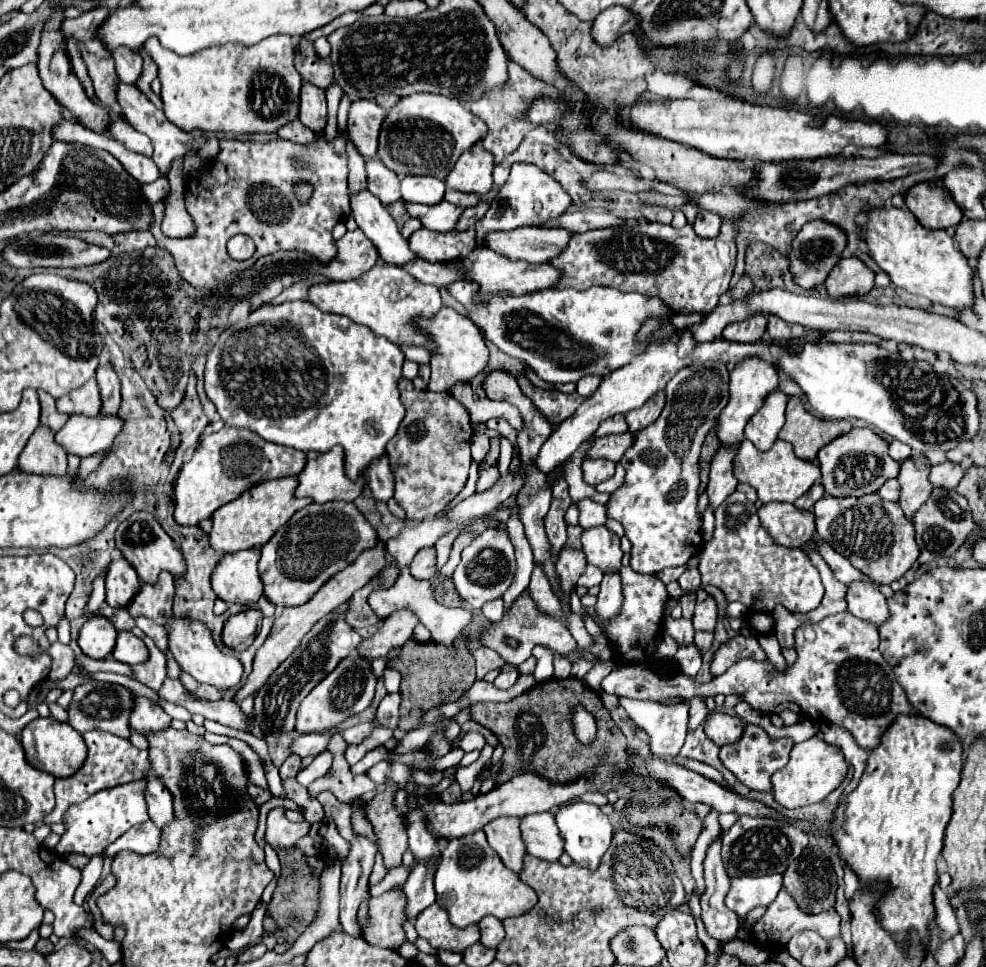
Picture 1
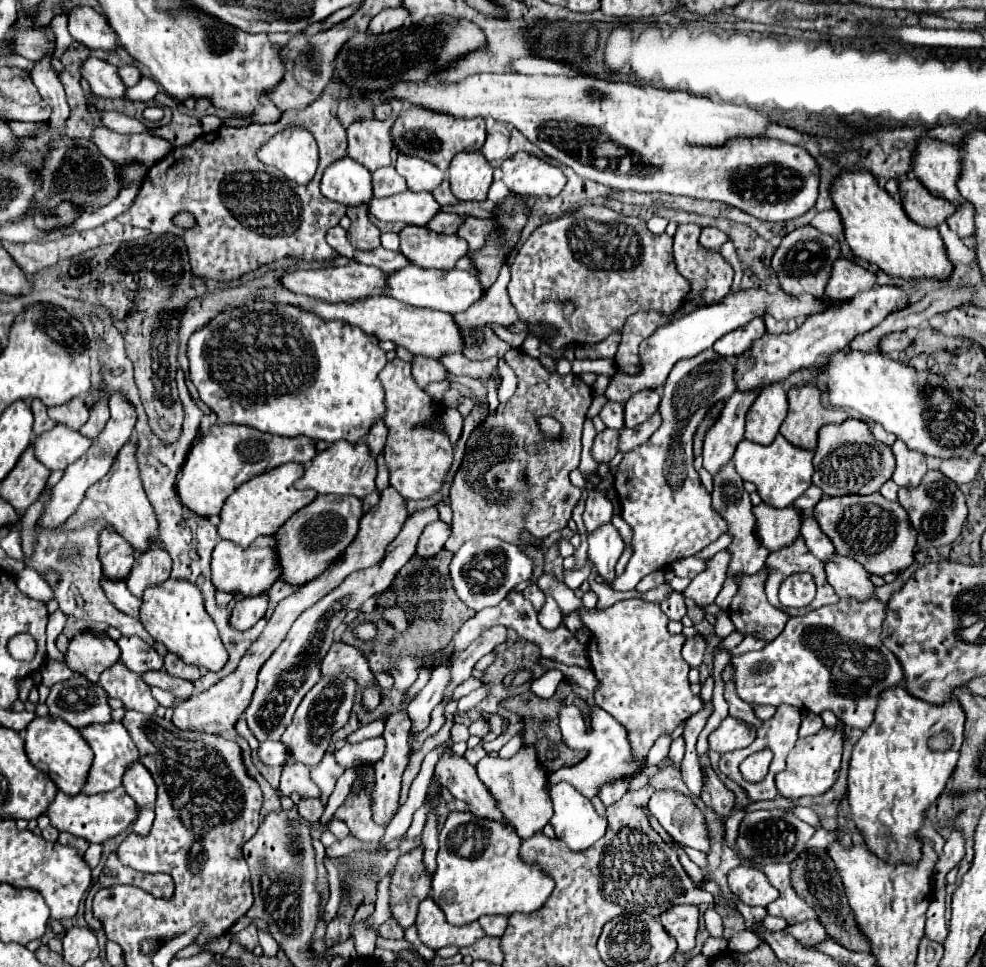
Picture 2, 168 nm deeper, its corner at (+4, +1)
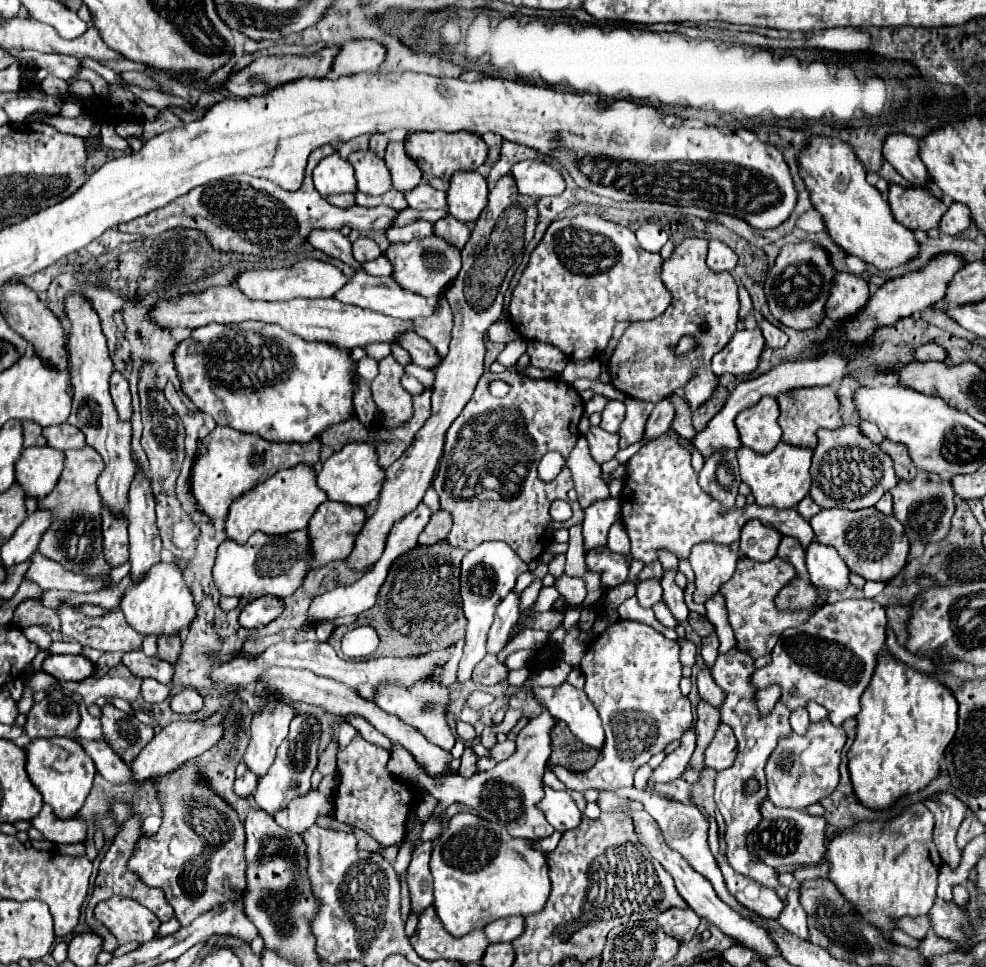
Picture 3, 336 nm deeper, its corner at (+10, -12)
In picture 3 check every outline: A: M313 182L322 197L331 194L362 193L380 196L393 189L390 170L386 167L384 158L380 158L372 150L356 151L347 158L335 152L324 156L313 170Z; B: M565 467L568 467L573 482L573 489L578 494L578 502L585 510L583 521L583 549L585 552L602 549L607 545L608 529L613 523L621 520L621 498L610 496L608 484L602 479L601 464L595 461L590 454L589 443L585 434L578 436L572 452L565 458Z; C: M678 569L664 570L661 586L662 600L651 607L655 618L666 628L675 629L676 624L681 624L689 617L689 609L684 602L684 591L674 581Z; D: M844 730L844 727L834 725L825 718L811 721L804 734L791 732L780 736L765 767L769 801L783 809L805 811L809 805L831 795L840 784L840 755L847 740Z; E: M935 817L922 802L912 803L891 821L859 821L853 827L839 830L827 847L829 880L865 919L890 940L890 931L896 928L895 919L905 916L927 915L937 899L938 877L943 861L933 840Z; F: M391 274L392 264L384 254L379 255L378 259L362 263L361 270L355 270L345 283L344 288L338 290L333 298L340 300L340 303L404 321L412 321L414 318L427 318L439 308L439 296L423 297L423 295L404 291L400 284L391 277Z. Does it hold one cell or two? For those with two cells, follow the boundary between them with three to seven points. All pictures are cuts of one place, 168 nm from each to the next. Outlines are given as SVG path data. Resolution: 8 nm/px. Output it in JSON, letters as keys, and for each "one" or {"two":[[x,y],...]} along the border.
{"A":{"two":[[347,158],[346,160],[353,170],[357,189]]},"B":{"two":[[611,496],[594,501],[585,510]]},"C":{"two":[[663,599],[670,611],[677,623]]},"D":"one","E":"one","F":{"two":[[361,270],[374,276],[390,276]]}}

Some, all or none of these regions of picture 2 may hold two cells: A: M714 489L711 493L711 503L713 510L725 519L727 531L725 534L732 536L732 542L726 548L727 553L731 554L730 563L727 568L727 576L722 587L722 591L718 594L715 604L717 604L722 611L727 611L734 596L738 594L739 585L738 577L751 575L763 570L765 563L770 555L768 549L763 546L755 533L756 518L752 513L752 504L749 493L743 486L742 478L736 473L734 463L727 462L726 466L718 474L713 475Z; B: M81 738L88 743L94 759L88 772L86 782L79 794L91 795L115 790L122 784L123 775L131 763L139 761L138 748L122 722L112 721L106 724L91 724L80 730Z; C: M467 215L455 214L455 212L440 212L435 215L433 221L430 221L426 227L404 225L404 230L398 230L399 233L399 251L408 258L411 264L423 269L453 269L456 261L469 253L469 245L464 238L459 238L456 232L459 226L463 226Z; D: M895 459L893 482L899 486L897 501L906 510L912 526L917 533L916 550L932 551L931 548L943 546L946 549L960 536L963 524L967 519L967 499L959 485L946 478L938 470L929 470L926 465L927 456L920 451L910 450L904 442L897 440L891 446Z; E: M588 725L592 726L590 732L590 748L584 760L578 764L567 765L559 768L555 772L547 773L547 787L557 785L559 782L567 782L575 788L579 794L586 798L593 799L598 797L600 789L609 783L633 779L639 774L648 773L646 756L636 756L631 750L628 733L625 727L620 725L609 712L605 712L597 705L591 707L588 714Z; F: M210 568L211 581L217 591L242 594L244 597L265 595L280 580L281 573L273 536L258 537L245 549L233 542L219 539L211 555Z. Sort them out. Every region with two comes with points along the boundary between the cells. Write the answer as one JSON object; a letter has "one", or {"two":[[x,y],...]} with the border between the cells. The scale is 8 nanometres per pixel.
{"A":"one","B":"one","C":{"two":[[425,227],[440,233],[455,235]]},"D":{"two":[[929,470],[918,485],[899,488]]},"E":"one","F":"one"}

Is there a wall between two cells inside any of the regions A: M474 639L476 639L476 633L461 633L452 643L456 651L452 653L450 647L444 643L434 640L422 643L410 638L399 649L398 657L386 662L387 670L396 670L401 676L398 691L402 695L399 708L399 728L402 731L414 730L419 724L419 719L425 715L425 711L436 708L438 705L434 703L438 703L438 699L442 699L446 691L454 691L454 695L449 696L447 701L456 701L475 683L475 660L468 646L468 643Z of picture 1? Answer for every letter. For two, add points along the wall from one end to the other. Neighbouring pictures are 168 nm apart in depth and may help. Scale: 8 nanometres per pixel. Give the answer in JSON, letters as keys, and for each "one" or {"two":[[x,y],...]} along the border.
{"A":"one"}

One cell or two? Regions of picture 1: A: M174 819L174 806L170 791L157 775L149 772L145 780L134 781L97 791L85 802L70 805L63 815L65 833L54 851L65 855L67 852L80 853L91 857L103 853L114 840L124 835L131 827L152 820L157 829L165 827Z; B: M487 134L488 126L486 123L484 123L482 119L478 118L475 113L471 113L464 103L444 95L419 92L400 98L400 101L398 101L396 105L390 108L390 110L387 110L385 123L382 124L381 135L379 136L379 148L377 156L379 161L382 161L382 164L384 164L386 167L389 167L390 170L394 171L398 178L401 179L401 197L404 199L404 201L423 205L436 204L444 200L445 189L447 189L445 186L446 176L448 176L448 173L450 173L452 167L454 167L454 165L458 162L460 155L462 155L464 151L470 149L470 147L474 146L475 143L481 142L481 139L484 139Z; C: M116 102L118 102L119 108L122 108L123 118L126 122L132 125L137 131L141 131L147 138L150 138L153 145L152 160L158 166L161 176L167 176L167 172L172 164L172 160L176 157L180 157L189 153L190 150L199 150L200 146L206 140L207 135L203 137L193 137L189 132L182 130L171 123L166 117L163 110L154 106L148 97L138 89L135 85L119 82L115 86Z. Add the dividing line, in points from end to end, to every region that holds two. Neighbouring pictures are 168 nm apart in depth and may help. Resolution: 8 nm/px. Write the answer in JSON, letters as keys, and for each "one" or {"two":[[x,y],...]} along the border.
{"A":{"two":[[145,780],[144,801],[149,819]]},"B":{"two":[[401,180],[406,175],[424,174],[444,181]]},"C":"one"}

